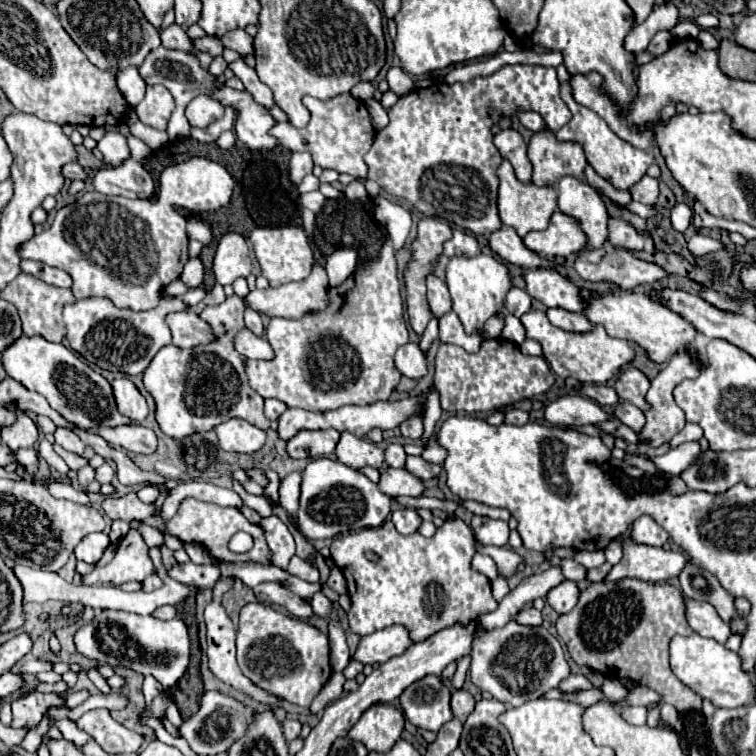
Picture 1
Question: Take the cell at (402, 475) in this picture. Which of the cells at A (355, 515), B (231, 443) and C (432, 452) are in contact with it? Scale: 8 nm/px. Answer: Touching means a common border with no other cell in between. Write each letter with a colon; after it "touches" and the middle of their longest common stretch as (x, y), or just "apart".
A: touches (383, 493)
B: apart
C: apart

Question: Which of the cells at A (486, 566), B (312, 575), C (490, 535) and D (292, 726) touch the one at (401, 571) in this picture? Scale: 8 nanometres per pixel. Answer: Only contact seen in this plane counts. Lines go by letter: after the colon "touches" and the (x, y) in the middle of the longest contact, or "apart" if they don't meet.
A: touches (476, 570)
B: apart
C: touches (472, 534)
D: apart

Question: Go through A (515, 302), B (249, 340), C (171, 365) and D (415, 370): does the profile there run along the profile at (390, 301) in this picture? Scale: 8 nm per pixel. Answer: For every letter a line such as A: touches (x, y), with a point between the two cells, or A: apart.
A: apart
B: touches (264, 359)
C: touches (248, 381)
D: touches (393, 358)

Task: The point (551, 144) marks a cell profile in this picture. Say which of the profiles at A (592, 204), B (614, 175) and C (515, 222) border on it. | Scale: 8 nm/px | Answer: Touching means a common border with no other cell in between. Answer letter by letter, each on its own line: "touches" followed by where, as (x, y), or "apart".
A: touches (569, 175)
B: touches (574, 141)
C: touches (542, 184)

